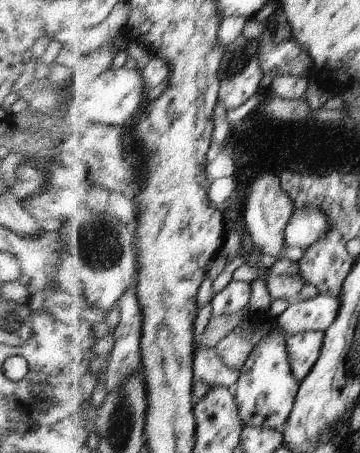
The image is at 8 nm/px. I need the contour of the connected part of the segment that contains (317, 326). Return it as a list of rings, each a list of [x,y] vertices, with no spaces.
[[[319,295],[315,300],[295,301],[278,318],[280,326],[289,334],[307,331],[325,332],[338,315],[340,300],[329,295]]]

